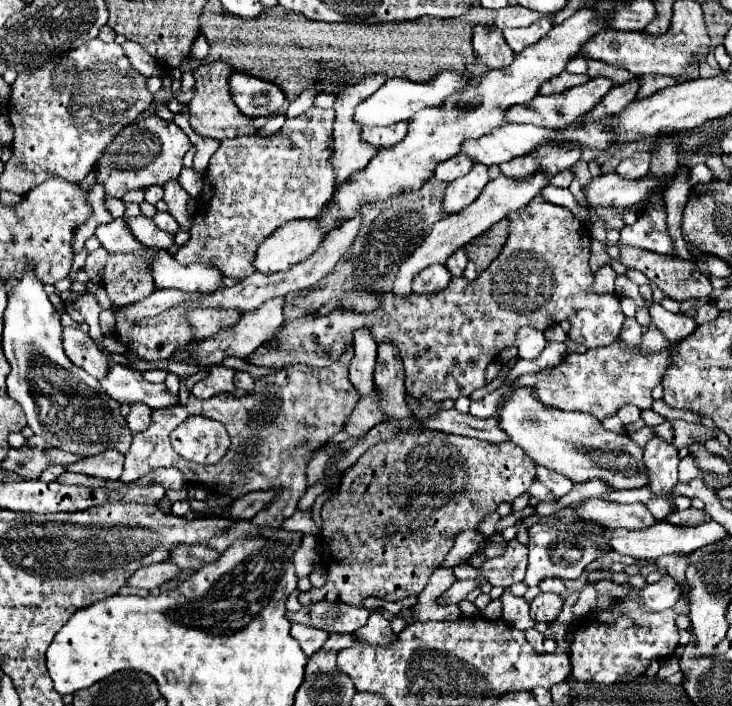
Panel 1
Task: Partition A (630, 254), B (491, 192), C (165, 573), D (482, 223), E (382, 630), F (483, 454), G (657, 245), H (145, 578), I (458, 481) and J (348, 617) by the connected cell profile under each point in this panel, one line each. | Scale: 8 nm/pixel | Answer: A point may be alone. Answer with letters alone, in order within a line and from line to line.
A
B D
C H
E
F I
G
J

